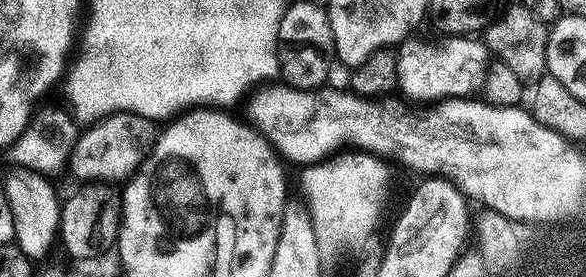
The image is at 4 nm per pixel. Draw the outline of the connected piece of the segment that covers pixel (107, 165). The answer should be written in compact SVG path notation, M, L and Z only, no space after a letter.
M112 113L100 121L91 122L79 134L67 159L66 169L80 183L118 183L139 166L149 152L153 140L154 125L148 118L133 113Z

